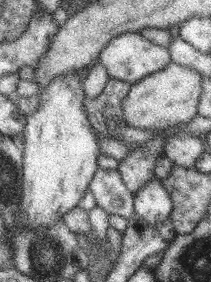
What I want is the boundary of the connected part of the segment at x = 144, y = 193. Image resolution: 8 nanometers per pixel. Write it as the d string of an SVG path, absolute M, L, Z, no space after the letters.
M155 177L147 181L133 196L133 213L151 227L160 225L172 211L172 202Z

